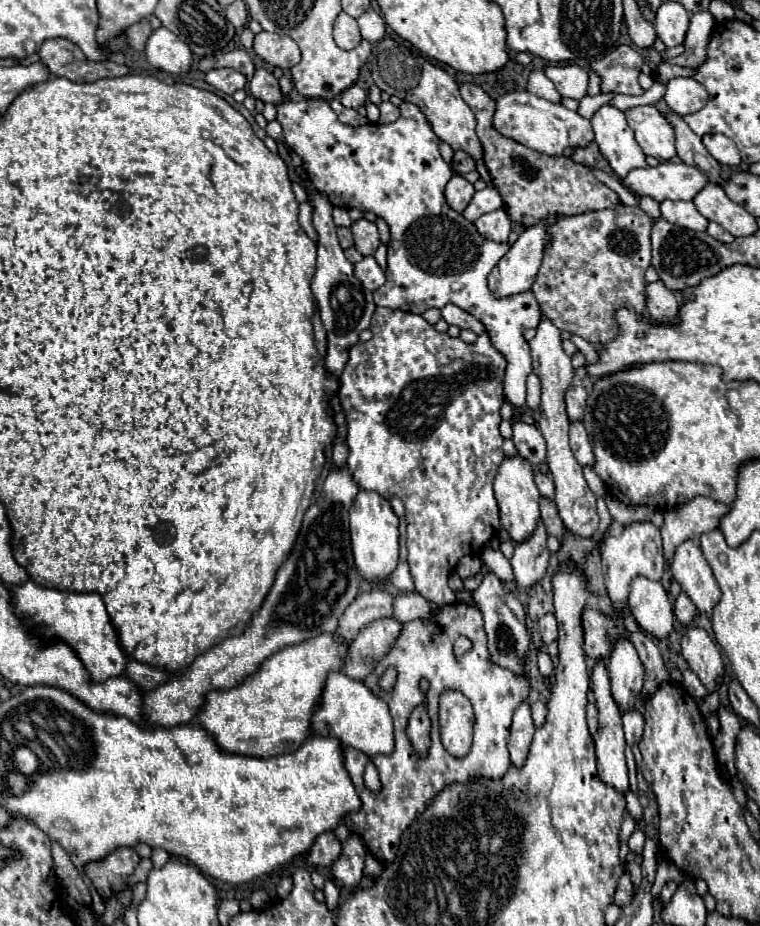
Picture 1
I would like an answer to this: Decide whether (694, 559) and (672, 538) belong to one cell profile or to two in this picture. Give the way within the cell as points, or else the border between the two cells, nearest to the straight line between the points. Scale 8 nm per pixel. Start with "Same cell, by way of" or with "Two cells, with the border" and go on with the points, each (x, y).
Two cells, with the border (673, 579), (670, 563), (676, 548), (687, 539), (698, 538)

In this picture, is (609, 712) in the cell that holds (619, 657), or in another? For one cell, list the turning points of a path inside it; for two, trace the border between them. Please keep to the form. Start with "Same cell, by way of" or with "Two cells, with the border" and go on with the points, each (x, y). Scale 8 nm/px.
Two cells, with the border (606, 660), (607, 669), (610, 675), (612, 696), (618, 703), (618, 706), (621, 708), (621, 711), (624, 712)

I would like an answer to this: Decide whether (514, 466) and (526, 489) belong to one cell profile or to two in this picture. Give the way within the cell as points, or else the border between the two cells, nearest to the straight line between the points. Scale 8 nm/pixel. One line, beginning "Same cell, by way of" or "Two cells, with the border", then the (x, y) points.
Same cell, by way of (520, 478)

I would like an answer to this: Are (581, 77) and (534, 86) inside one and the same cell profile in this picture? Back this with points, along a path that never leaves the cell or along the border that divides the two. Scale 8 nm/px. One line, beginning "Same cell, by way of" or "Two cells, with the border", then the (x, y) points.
Two cells, with the border (543, 71), (544, 74), (554, 83), (554, 86), (556, 87), (556, 90), (558, 90), (558, 92), (560, 93), (561, 97)

